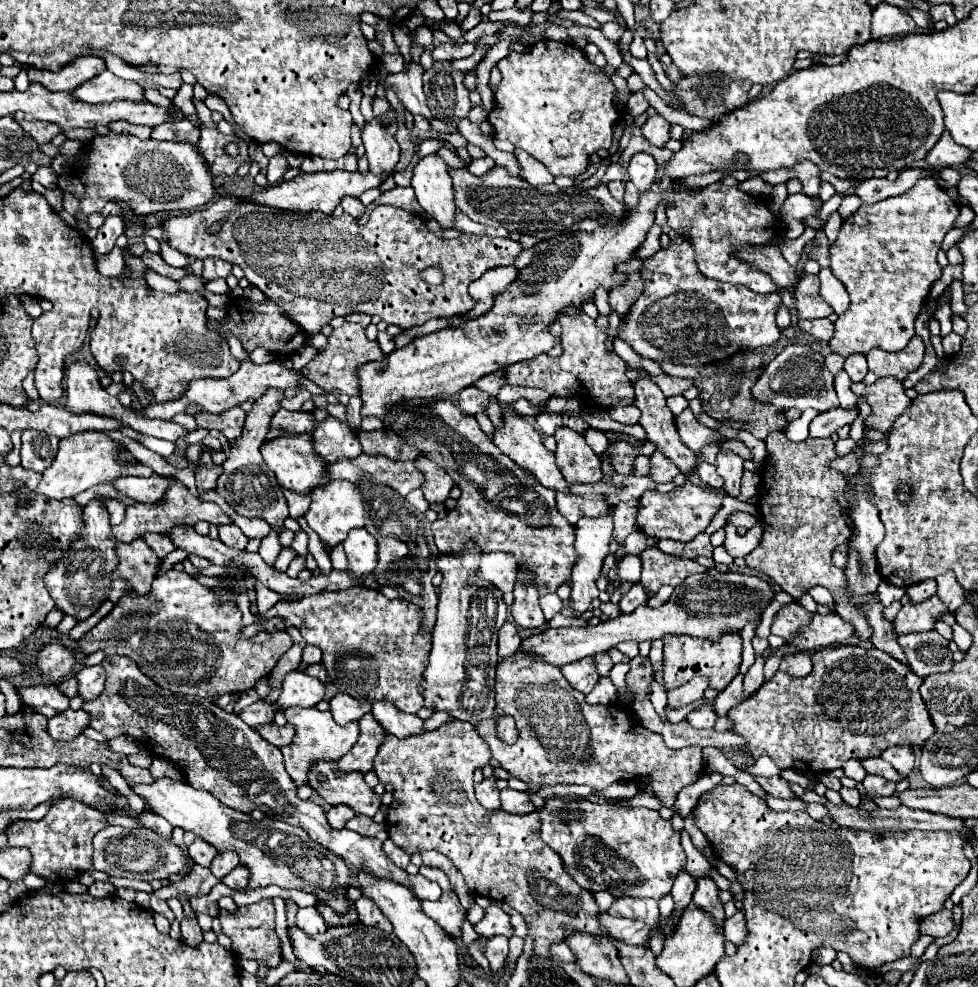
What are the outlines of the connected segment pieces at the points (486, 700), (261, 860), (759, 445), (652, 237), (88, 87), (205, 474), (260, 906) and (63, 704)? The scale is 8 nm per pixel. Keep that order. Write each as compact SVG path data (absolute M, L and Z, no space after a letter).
M468 540L464 550L460 552L440 552L436 556L436 568L442 572L444 580L440 584L438 592L438 620L432 632L432 652L430 652L430 662L428 668L424 670L426 684L422 688L424 704L432 706L436 710L446 710L452 714L456 720L466 720L470 724L480 724L486 718L496 720L496 732L498 738L506 744L512 744L518 740L518 730L514 726L512 716L498 716L496 718L496 694L494 694L494 670L498 664L498 654L496 654L496 640L498 640L498 630L506 622L508 606L502 598L502 592L498 588L490 588L490 584L470 584L470 580L478 574L478 564L480 564L482 552L478 552L478 546L474 540Z
M168 776L156 778L152 784L132 784L132 790L172 826L182 826L184 830L194 832L196 836L214 844L218 850L236 850L242 864L252 872L250 882L243 890L276 884L280 888L312 892L320 898L320 902L332 906L334 910L346 908L346 896L342 894L342 888L354 882L352 870L328 848L314 844L306 830L270 818L258 822L250 814L224 806L210 792L196 790L190 784L172 780Z
M740 430L738 432L736 440L743 442L751 451L753 456L753 462L755 464L760 464L764 461L766 457L766 447L765 443L761 440L755 438L749 431L747 430Z
M654 224L654 226L651 227L650 232L646 234L646 240L644 240L642 246L638 248L638 252L634 252L632 258L644 260L646 256L652 256L654 250L660 248L660 234L662 234L662 228L660 228L658 224Z
M104 70L100 76L84 82L82 86L72 92L76 100L90 102L90 104L102 104L102 102L114 102L114 100L146 100L144 88L132 80L122 80L114 76L110 70Z
M200 464L196 468L196 486L200 492L204 490L210 490L216 486L216 478L220 476L222 472L222 466L218 464Z
M269 899L261 900L250 906L242 906L236 912L220 910L218 912L222 932L230 936L232 950L238 958L252 958L252 960L264 960L270 968L276 968L283 957L280 954L280 940L274 931L274 906Z
M54 684L26 686L26 688L20 688L20 694L22 694L24 704L32 706L32 708L50 706L50 708L54 708L58 712L64 712L70 706L70 700L66 700L66 696L62 696L58 686L54 686Z

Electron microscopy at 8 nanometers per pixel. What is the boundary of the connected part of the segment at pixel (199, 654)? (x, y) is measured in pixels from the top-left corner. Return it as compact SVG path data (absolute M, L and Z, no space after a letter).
M168 570L154 578L146 596L138 596L136 592L124 594L110 614L88 632L88 640L80 640L78 644L84 654L104 650L108 656L120 654L132 658L162 688L210 698L254 688L256 680L268 676L278 658L292 646L288 632L274 632L272 640L252 644L238 638L242 628L238 606L232 602L220 604L208 586L200 586L186 572Z

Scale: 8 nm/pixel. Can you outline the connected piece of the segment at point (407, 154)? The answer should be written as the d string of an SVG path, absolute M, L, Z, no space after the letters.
M398 118L396 140L400 144L400 160L398 160L396 168L394 168L394 172L400 172L400 170L404 170L410 164L410 160L414 156L414 140L410 136L410 130L406 128L406 120L402 120L402 118Z

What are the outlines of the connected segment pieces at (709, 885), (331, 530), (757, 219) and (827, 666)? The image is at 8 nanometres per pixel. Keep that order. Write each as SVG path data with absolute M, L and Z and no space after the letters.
M702 876L696 880L696 892L692 896L692 902L700 908L708 910L716 920L724 920L724 908L718 898L718 886L710 876Z
M330 480L328 484L322 484L322 486L314 488L310 498L312 498L312 504L310 504L304 518L306 518L308 526L328 546L334 548L336 544L342 544L352 528L364 526L364 500L362 500L360 486L356 486L348 480Z
M716 182L696 192L678 192L678 200L674 202L674 206L666 208L666 216L668 216L670 228L678 232L682 232L684 228L690 228L688 238L694 244L696 262L704 276L732 282L732 284L742 284L754 292L780 292L782 303L786 304L786 308L788 310L794 308L789 290L776 286L770 280L770 276L734 258L734 244L762 246L762 244L768 244L770 238L776 234L776 220L768 212L768 200L740 192L736 186L724 186Z
M852 644L828 646L812 652L812 664L812 672L804 678L776 672L754 696L728 712L728 718L734 722L732 732L746 742L744 750L740 750L742 754L752 754L752 758L770 756L780 770L820 774L842 768L850 758L864 760L880 756L884 748L896 744L922 746L934 734L934 724L918 692L922 678L912 672L910 666L894 660L888 652Z

